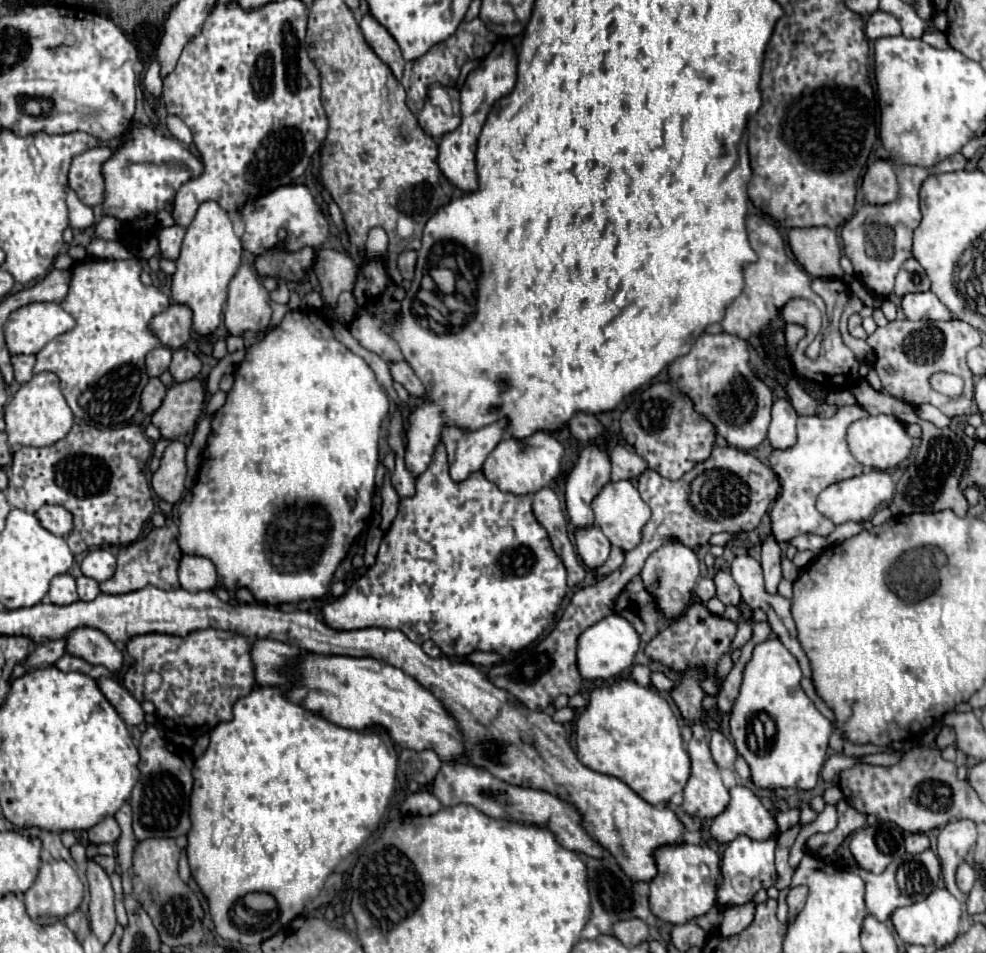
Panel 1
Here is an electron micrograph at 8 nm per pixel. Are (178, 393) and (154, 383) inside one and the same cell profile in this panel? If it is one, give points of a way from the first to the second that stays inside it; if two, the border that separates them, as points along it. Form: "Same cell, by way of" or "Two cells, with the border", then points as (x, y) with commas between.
Two cells, with the border (151, 416), (161, 406), (168, 389)

